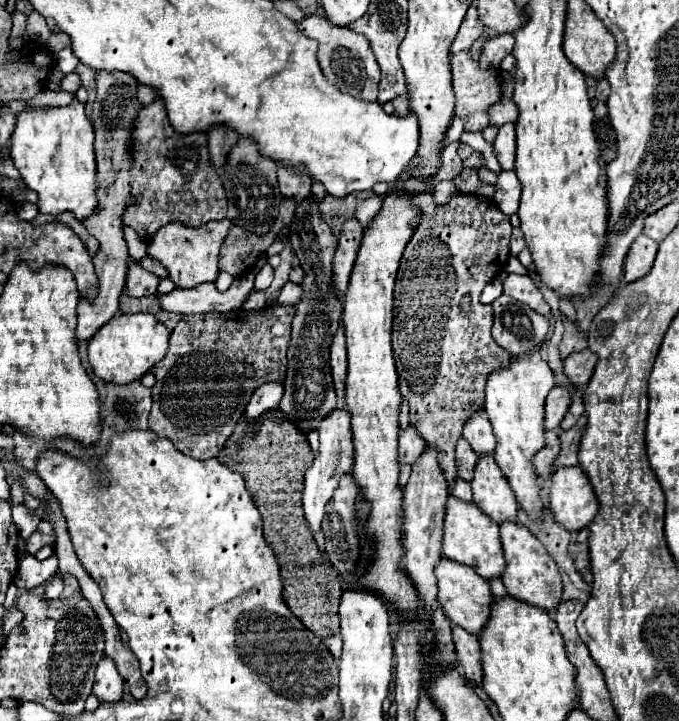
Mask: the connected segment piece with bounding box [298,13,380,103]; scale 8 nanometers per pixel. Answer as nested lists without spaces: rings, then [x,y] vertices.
[[[304,15],[302,21],[298,21],[298,29],[310,37],[318,41],[318,65],[324,73],[324,77],[338,85],[338,89],[342,93],[354,95],[358,99],[364,99],[368,103],[376,103],[378,101],[378,83],[380,83],[380,67],[376,63],[376,57],[370,49],[370,43],[364,35],[354,33],[348,27],[338,27],[338,25],[330,25],[324,17],[320,15]]]

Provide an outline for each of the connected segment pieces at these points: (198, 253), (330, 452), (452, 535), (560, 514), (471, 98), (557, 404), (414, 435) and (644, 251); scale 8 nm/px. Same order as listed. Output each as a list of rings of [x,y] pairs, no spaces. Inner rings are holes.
[[[228,219],[210,221],[210,225],[202,225],[198,229],[190,229],[188,225],[178,225],[178,223],[164,225],[148,241],[148,255],[158,259],[170,271],[170,279],[176,283],[176,287],[190,289],[206,281],[216,281],[220,273],[218,271],[218,251],[228,235],[230,225],[232,223]]]
[[[334,409],[330,411],[324,419],[322,425],[318,427],[320,431],[320,449],[314,455],[312,465],[306,469],[304,475],[304,513],[306,513],[306,521],[312,529],[312,533],[320,531],[320,523],[324,517],[324,505],[328,503],[328,499],[332,497],[336,485],[338,485],[338,477],[342,473],[350,473],[352,471],[352,455],[354,455],[354,447],[352,447],[352,433],[350,433],[350,413],[346,409]]]
[[[454,495],[446,501],[446,521],[444,521],[444,537],[442,537],[442,551],[448,559],[454,559],[458,563],[476,567],[474,571],[482,575],[484,579],[500,577],[504,571],[504,553],[500,545],[500,531],[486,513],[478,509],[472,501],[462,501]]]
[[[578,465],[558,467],[554,471],[550,509],[556,523],[568,531],[580,531],[592,523],[598,511],[598,499]]]
[[[468,51],[456,53],[450,59],[452,69],[452,89],[456,95],[456,109],[454,111],[488,111],[490,105],[500,101],[500,75],[494,69],[478,69],[478,61],[470,59]]]
[[[554,387],[546,397],[546,417],[544,427],[546,431],[556,431],[560,427],[562,417],[566,415],[570,405],[570,393],[566,387]]]
[[[408,425],[406,429],[400,431],[400,463],[414,463],[418,459],[418,455],[424,451],[426,441],[422,441],[422,437],[418,437],[418,431],[414,429],[414,425]]]
[[[638,235],[636,241],[630,245],[626,263],[624,263],[624,283],[632,283],[644,277],[654,263],[658,251],[658,243],[646,235]]]

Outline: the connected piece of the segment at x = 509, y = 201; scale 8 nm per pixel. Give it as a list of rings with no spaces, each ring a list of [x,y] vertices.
[[[500,171],[498,173],[494,203],[506,215],[512,215],[512,213],[518,211],[518,203],[520,203],[520,183],[518,183],[518,177],[516,177],[514,171]]]

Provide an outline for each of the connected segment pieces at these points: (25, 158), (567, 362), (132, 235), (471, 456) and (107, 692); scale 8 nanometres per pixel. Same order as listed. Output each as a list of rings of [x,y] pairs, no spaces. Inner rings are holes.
[[[76,97],[66,107],[34,107],[16,115],[16,127],[10,135],[10,153],[28,189],[38,193],[40,213],[58,215],[72,211],[76,219],[86,219],[96,203],[94,177],[94,129],[84,113],[84,103]]]
[[[584,349],[584,351],[568,355],[564,359],[564,375],[568,377],[570,385],[584,387],[592,377],[596,361],[598,361],[598,357],[590,349]]]
[[[130,227],[124,229],[124,237],[126,237],[126,241],[128,241],[130,257],[134,257],[134,259],[140,261],[140,259],[146,255],[146,241],[144,241],[134,229],[130,229]]]
[[[460,439],[456,445],[456,467],[458,467],[458,477],[462,477],[464,481],[470,481],[474,475],[474,467],[476,467],[478,455],[474,453],[474,449],[470,449],[470,443],[466,439]]]
[[[104,655],[96,667],[96,681],[94,681],[94,695],[102,703],[114,703],[122,699],[124,679],[114,663],[112,657]]]

